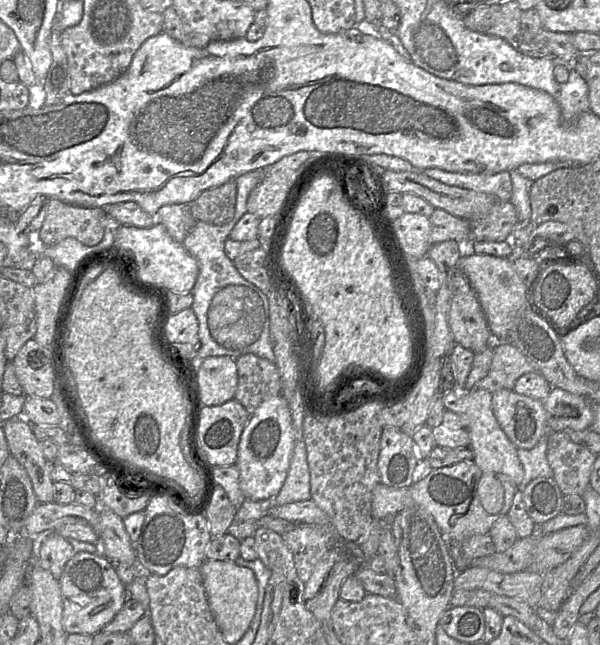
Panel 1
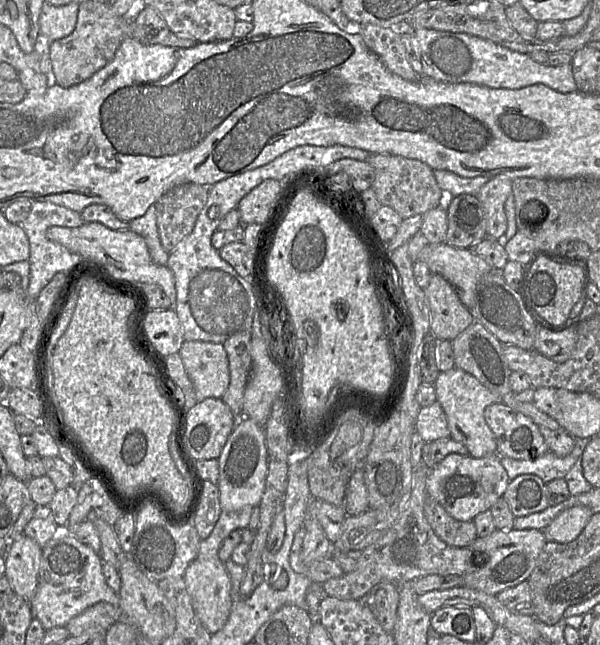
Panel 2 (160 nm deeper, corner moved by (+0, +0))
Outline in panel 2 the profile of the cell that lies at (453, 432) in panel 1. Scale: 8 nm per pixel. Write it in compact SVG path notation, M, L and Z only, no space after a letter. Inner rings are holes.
M438 401L430 406L420 408L415 431L425 442L450 437L447 417Z

